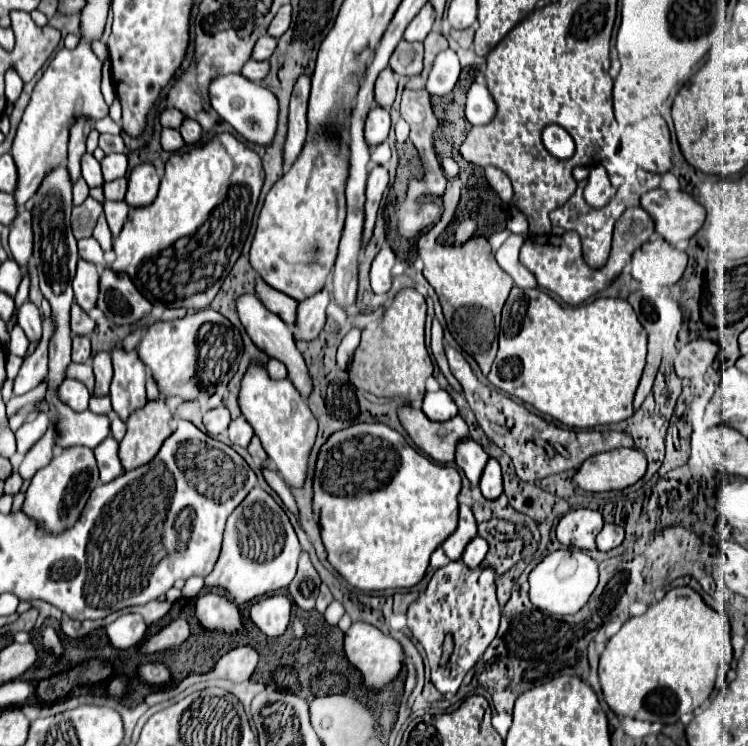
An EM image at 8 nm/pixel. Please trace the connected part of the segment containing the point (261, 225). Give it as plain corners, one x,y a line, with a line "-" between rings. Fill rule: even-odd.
318,135
316,139
308,137
300,157
292,165
292,169
274,183
260,211
256,235
250,247
250,263
270,287
296,299
298,303
318,293
334,267
338,255
338,241
342,237
346,218
345,187
348,167
348,141
342,135
-
332,179
340,179
338,190
334,189

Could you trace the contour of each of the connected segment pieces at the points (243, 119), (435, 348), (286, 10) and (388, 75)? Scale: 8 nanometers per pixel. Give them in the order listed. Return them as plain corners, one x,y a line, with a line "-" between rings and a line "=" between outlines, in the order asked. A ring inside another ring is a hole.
218,75
212,79
212,85
208,87
212,109
228,121
246,141
268,145
276,133
276,121
278,121
278,99
266,89
260,87
254,81
248,81
242,75
=
438,319
432,321
432,341
430,341
430,349
432,349
432,355
434,355
434,359
436,359
436,363
438,363
440,371
442,371
442,375
448,379
448,383
450,383
458,393
462,393
460,383
454,379
454,375
452,375
450,369
448,369
448,361
446,361
444,347
442,347
442,325
438,323
=
290,5
280,7
280,11
276,13
276,17
272,19
272,25
268,25
268,35
280,37
290,27
290,13
292,13
=
382,71
376,79
376,85
374,85
374,103
384,107
386,111
392,109
392,103
394,103
394,97
396,97
396,75
392,75
392,71

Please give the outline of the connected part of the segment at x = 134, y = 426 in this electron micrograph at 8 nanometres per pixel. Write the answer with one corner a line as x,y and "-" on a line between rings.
158,395
144,407
132,411
126,421
128,431
120,443
120,461
126,471
148,463
162,443
172,435
172,411
168,399

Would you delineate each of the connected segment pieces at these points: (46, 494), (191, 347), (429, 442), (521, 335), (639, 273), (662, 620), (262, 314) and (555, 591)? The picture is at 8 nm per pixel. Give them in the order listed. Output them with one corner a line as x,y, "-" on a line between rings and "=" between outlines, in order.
66,447
64,451
58,451
54,455
48,467
40,469
32,477
26,489
26,501
22,509
28,517
34,517
36,521
40,521
48,531
54,531
54,533
66,531
80,517
92,493
92,487
96,487
98,481
100,477
98,477
98,465
94,459
94,451
88,447
=
202,309
198,313
186,315
176,321
158,321
148,327
146,335
140,341
138,355
144,361
144,365
152,371
152,377
156,379
160,391
166,397
180,395
182,399
196,399
198,393
202,393
206,387
200,385
198,379
198,329
204,323
226,323
220,313
212,309
=
412,405
398,407
398,419
416,447
438,463
454,461
456,443
468,435
468,427
460,415
448,421
430,421
420,409
=
512,287
500,325
498,357
488,381
576,429
610,425
634,415
634,393
646,363
646,331
632,305
616,297
564,307
540,289
=
654,239
640,245
630,261
630,273
644,285
674,285
684,269
688,255
678,251
664,239
=
676,587
676,589
670,589
666,593
666,597
654,605
648,607
648,611
644,615
638,615
638,617
630,617
622,629
610,637
606,649
610,649
610,655
614,653
614,657
618,659
626,659
626,661
600,661
600,683
602,683
602,691
604,691
604,699
608,703
608,707
618,715
618,717
632,717
632,719
642,719
642,721
650,721
650,723
662,723
662,725
668,725
668,723
676,723
682,715
686,713
692,713
696,707
700,707
708,697
710,693
714,691
714,685
716,685
716,679
718,679
718,669
720,669
720,659
732,659
732,655
728,655
722,647
730,647
730,645
722,645
722,643
730,643
730,621
728,621
728,615
726,613
718,613
716,609
708,607
702,597
690,589
690,587
=
244,293
244,295
236,297
234,305
236,305
236,313
238,313
238,317
240,317
240,323
244,325
246,333
248,333
250,339
252,339
252,343
254,343
260,351
264,351
268,357
280,359
280,363
284,363
286,369
288,369
288,379
292,381
292,385
298,389
298,393
300,393
302,397
308,399
308,395
312,393
312,377
308,375
308,367
306,367
306,363
304,363
304,357
300,355
300,351
296,349
296,343
292,341
292,331
290,331
290,327
288,327
286,323
282,323
282,319
280,319
278,315
272,315
272,313
260,303
260,299
258,299
256,295
=
560,549
548,553
528,575
530,601
554,615
564,615
564,611
580,611
590,599
598,585
598,563
580,549

